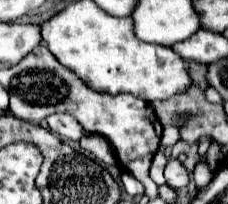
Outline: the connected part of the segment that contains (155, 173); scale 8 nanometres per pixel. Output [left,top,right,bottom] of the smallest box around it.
[149,145,166,186]

